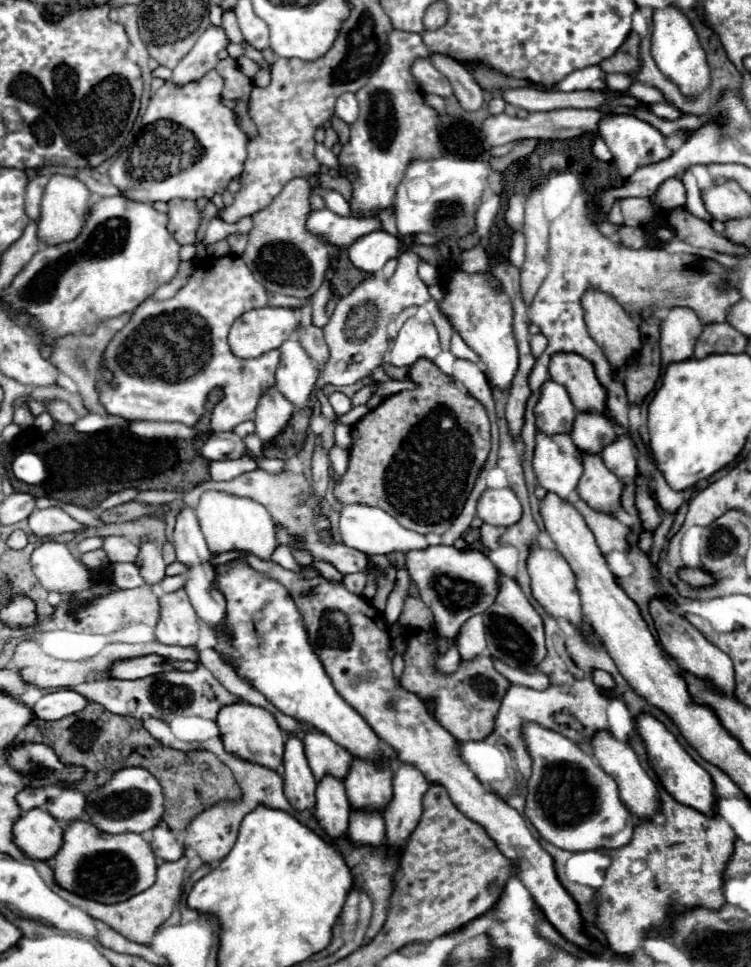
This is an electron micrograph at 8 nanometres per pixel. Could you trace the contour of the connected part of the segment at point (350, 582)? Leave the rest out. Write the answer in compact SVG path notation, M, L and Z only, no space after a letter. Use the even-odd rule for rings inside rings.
M356 572L356 574L346 574L344 576L344 586L354 594L361 595L366 584L367 576L364 572Z

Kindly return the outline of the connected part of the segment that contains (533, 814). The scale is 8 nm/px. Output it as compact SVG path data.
M524 722L520 730L532 758L524 814L540 836L570 852L620 848L628 844L636 828L636 816L620 800L616 782L600 768L592 752L536 722Z

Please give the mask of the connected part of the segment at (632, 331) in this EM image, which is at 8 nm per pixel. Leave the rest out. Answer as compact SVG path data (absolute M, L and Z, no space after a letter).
M588 288L582 296L582 308L584 308L584 320L588 326L590 336L596 340L596 344L600 344L600 348L604 350L608 362L614 368L624 368L628 364L628 360L632 358L632 352L636 352L636 348L640 348L640 330L638 330L638 320L634 320L618 302L614 296L604 294L600 290Z

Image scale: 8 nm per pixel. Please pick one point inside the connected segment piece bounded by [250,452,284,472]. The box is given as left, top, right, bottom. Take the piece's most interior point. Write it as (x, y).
(269, 464)

